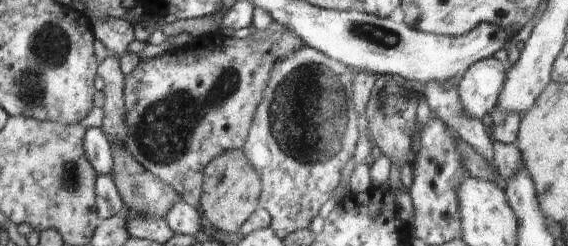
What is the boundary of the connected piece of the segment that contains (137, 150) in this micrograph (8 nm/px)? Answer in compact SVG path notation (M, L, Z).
M273 22L265 30L254 30L245 39L205 34L181 48L172 48L162 56L141 60L137 68L125 77L124 106L127 137L124 146L157 179L165 182L180 196L181 201L197 208L203 192L203 170L225 150L242 150L253 121L255 108L263 98L269 74L275 62L285 54L305 45L289 28Z

